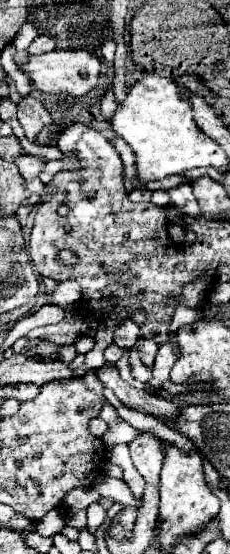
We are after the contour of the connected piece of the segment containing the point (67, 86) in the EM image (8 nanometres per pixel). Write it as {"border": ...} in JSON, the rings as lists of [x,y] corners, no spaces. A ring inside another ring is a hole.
{"border":[[[53,50],[47,54],[31,56],[27,66],[21,66],[27,72],[29,80],[47,94],[63,94],[67,98],[83,96],[97,86],[97,76],[101,72],[101,60],[87,50]]]}

